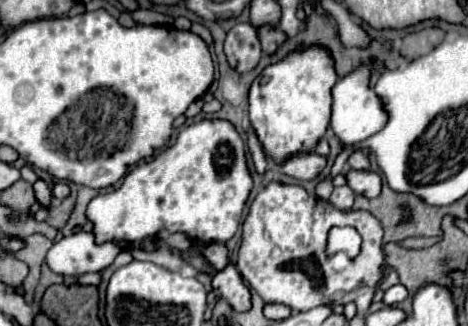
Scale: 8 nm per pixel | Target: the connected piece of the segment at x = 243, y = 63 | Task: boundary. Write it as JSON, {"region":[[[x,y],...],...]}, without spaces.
{"region":[[[235,24],[225,38],[225,54],[237,72],[253,70],[261,58],[257,30],[251,24]]]}

